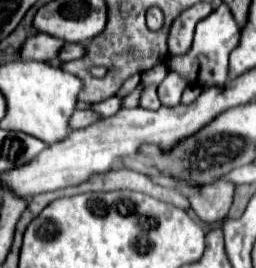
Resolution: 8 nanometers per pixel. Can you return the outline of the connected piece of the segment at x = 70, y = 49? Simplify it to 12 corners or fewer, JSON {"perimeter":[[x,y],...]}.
{"perimeter":[[66,43],[58,59],[72,61],[84,55],[80,43]]}

